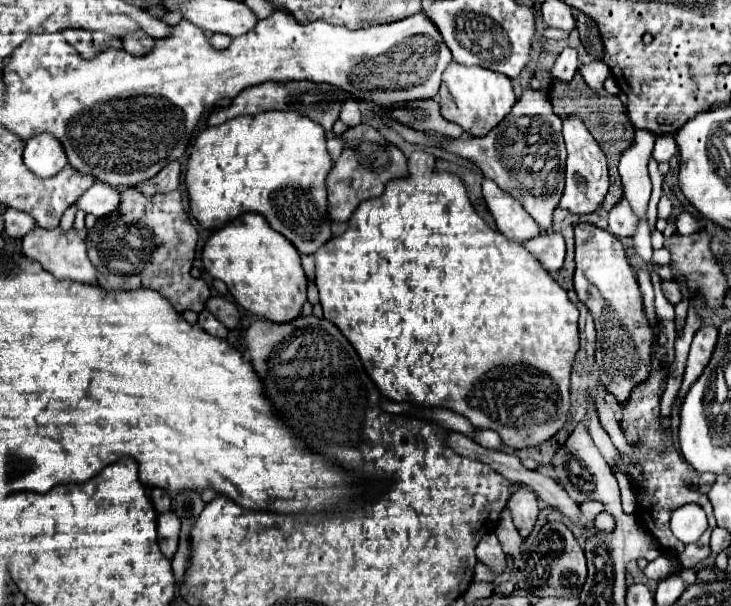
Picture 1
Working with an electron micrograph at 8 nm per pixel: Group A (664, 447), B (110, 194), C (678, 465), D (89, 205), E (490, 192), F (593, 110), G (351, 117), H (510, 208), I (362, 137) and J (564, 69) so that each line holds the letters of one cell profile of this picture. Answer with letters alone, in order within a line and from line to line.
A C
B D
E H
F
G
I
J

